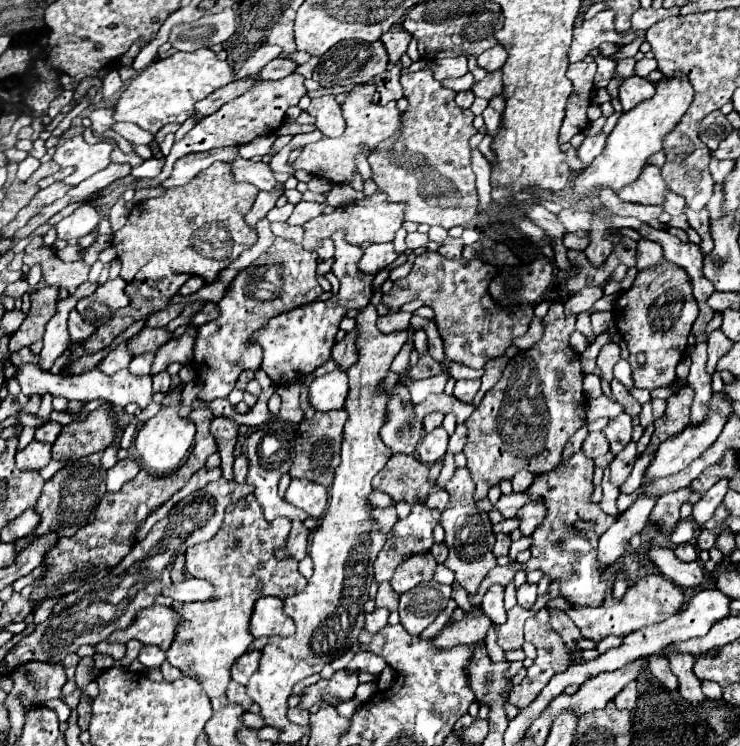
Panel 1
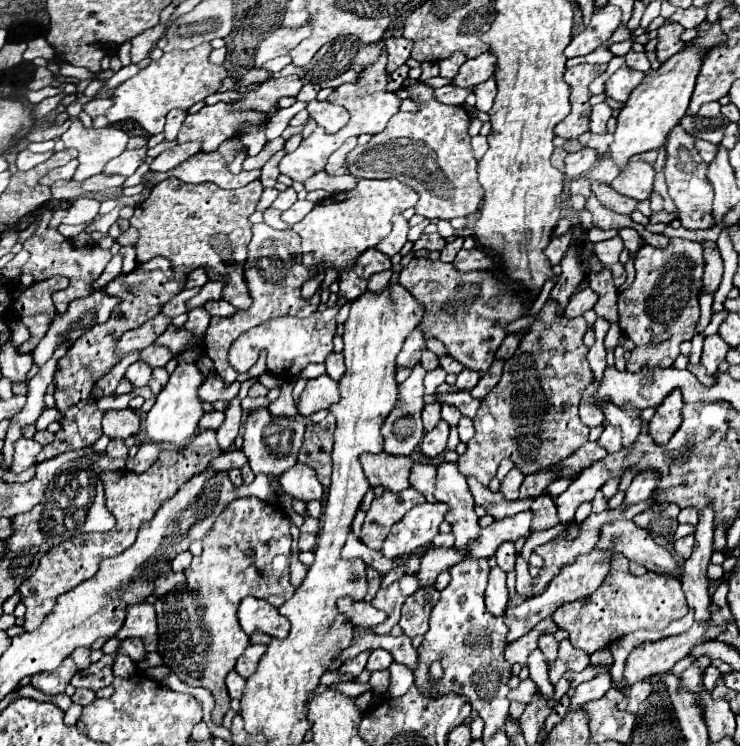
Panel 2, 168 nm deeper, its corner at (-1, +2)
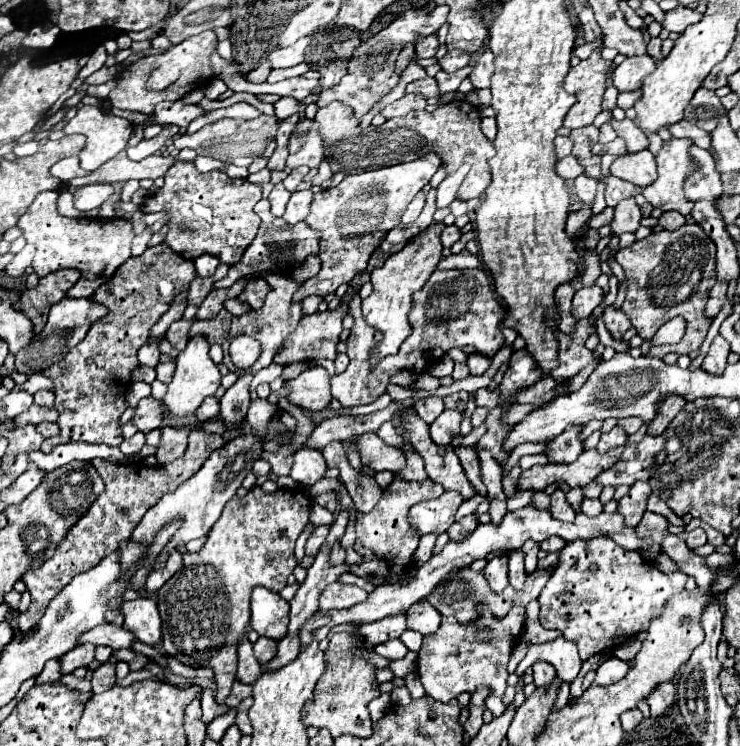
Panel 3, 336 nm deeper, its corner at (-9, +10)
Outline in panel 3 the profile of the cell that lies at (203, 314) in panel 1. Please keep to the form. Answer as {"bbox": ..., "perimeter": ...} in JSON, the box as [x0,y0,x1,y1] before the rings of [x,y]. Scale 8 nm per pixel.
{"bbox":[225,300,251,316],"perimeter":[[[227,300],[225,302],[225,308],[231,312],[231,314],[235,314],[235,316],[241,316],[241,314],[245,314],[245,312],[249,312],[251,308],[249,308],[249,304],[247,302],[241,302],[241,300]]]}

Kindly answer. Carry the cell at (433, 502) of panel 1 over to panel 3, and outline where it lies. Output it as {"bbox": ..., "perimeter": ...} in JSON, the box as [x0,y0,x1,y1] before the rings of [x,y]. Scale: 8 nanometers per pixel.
{"bbox":[397,450,429,482],"perimeter":[[[409,450],[409,452],[405,452],[405,456],[407,456],[407,466],[405,466],[401,472],[397,472],[397,476],[405,478],[405,480],[425,482],[429,476],[427,476],[427,472],[425,472],[423,458],[421,458],[421,456],[419,456],[415,450]]]}

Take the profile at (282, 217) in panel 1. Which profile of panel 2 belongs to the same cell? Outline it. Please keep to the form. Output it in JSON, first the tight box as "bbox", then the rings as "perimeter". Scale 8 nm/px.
{"bbox":[271,186,297,212],"perimeter":[[[289,186],[287,190],[283,190],[283,192],[279,192],[279,196],[277,196],[277,200],[271,204],[273,208],[277,208],[277,210],[281,210],[281,212],[285,212],[289,206],[293,206],[293,202],[297,200],[297,192],[293,190],[293,186]]]}

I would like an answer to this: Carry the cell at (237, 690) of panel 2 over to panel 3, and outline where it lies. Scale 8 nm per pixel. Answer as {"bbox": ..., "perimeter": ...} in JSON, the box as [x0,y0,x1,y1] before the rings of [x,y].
{"bbox":[237,638,263,684],"perimeter":[[[245,638],[239,642],[239,668],[237,668],[237,680],[243,684],[253,684],[261,676],[263,668],[259,666],[257,658],[253,656],[253,646]]]}

